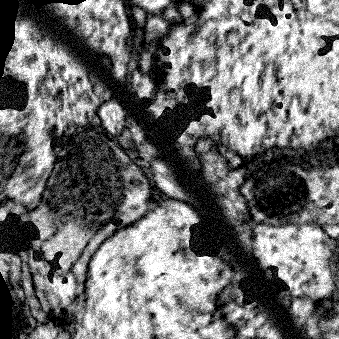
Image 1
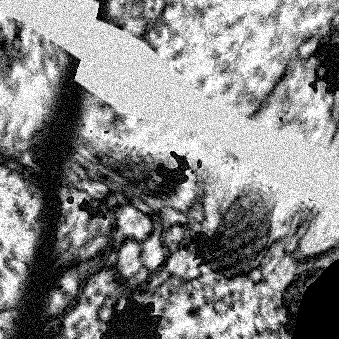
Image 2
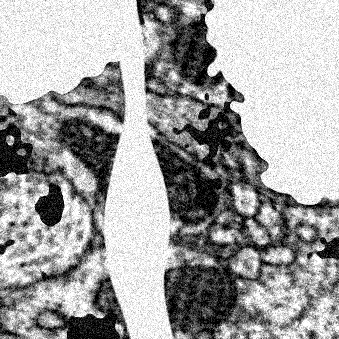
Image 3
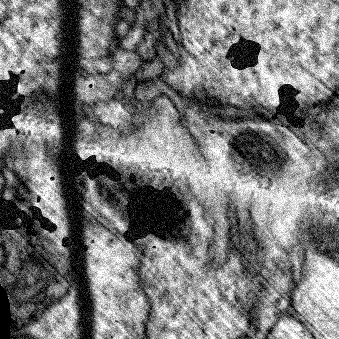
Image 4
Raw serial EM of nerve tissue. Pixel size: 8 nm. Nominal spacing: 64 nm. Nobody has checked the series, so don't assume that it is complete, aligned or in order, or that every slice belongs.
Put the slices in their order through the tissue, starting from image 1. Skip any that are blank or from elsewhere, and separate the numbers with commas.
1, 2, 3, 4

